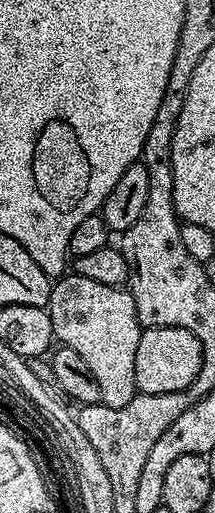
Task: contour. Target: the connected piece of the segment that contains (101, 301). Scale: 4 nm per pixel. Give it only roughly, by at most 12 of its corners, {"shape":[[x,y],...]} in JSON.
{"shape":[[54,280],[54,338],[83,355],[100,404],[138,394],[143,330],[128,288]]}

